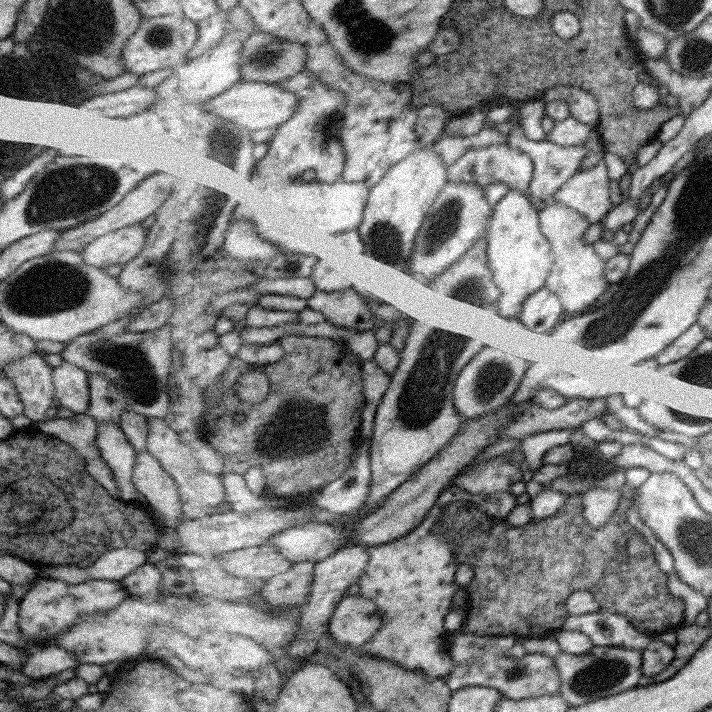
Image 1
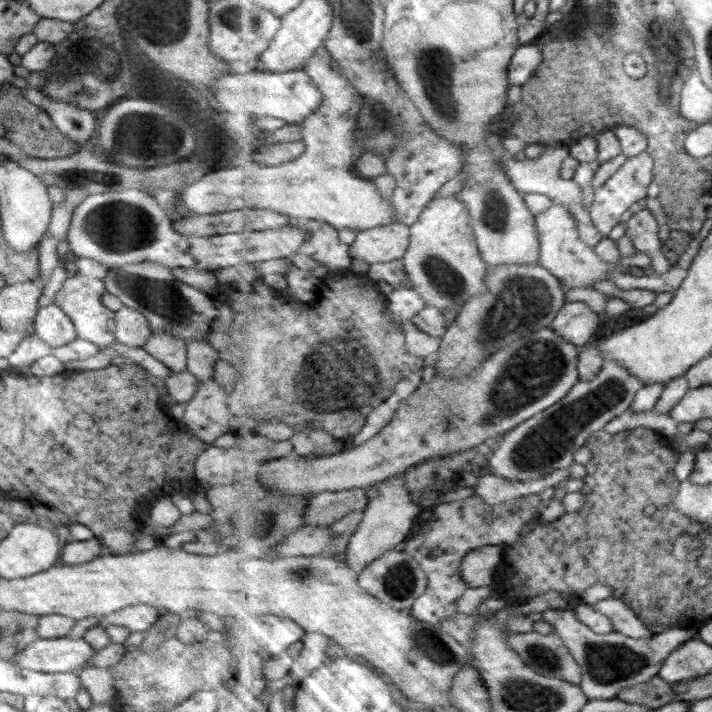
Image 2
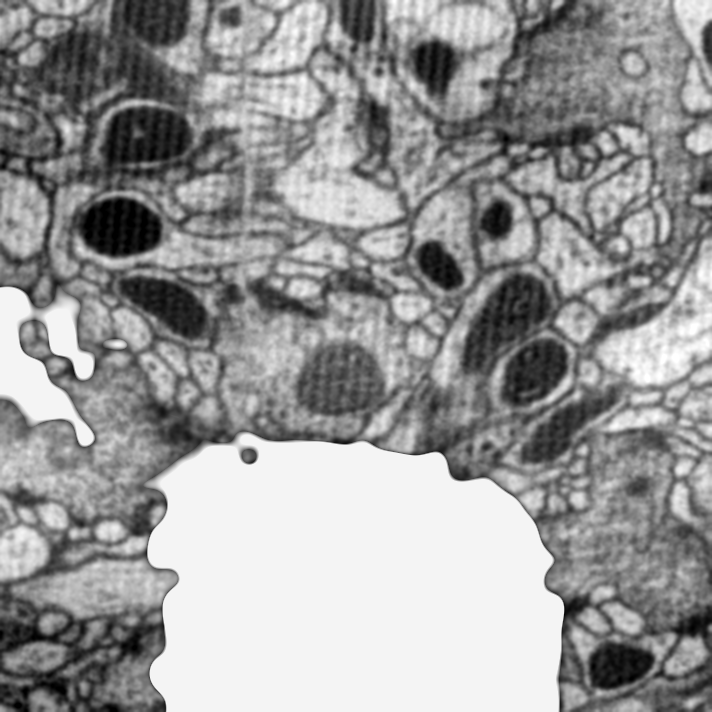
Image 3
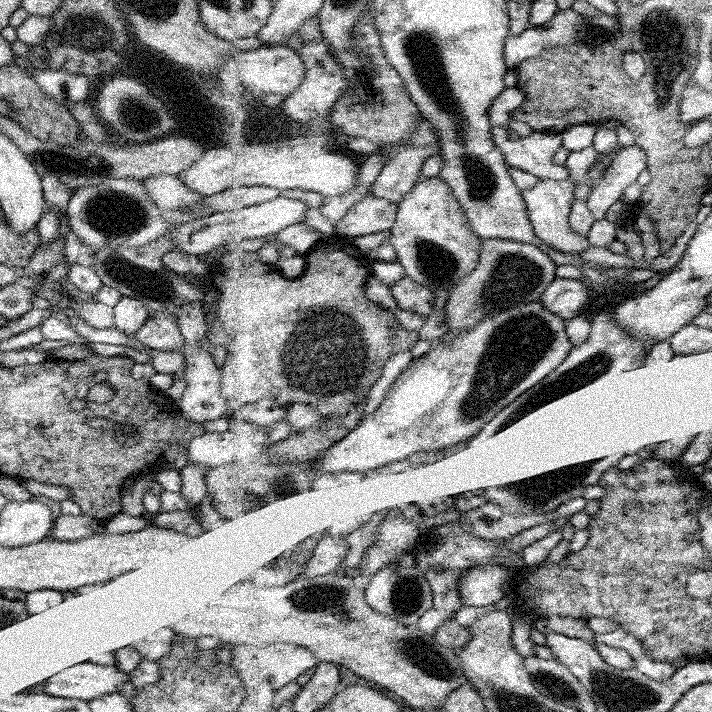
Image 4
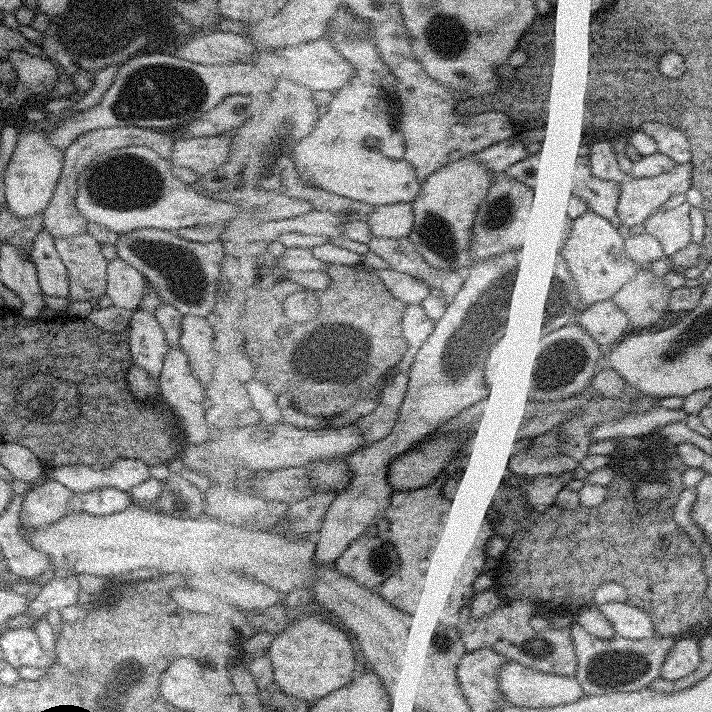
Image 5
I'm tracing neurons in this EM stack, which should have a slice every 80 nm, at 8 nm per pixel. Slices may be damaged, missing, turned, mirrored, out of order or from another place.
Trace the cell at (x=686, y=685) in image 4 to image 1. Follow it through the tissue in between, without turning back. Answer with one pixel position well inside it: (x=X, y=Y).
(x=606, y=671)

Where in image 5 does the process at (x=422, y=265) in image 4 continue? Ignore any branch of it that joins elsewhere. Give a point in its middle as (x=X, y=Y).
(x=445, y=214)

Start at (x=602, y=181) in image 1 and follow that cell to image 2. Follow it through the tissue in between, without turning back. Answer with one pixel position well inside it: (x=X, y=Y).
(x=644, y=228)

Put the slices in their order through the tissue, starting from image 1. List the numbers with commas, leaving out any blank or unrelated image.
1, 5, 3, 2, 4

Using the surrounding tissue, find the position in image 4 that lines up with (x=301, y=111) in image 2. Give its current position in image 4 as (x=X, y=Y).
(x=291, y=89)

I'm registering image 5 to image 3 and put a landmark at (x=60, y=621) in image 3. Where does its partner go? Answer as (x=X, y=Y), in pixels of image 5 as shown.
(x=33, y=570)

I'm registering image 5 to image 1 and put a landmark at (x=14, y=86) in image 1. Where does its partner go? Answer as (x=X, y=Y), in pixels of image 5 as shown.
(x=102, y=12)

